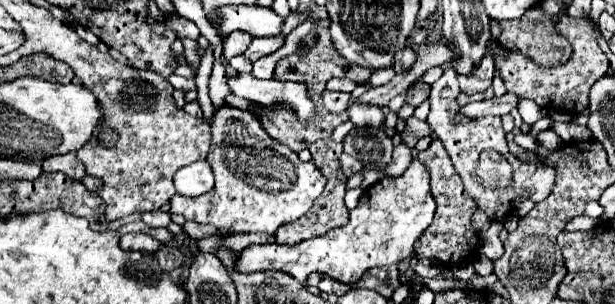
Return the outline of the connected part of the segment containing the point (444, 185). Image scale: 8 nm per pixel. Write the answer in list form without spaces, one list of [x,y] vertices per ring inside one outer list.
[[[435,138],[427,150],[419,152],[417,158],[431,174],[431,194],[437,202],[437,212],[435,212],[435,220],[431,222],[431,226],[419,236],[413,256],[417,260],[427,258],[427,260],[435,260],[441,264],[451,264],[451,266],[473,262],[479,250],[479,236],[475,228],[471,226],[471,214],[477,210],[475,200],[463,190],[461,178],[451,166],[451,160],[447,158],[447,152],[443,150],[443,144],[439,142],[439,138]]]

